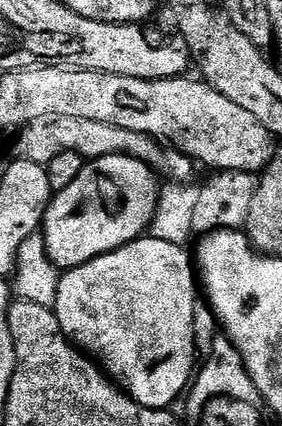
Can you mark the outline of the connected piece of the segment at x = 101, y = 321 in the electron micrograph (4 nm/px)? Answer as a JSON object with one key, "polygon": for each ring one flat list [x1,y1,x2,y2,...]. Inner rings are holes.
{"polygon":[[141,237,60,276,54,310,64,336,95,360,125,395,143,407,171,408,171,403,189,390,198,367,194,337,196,275,186,252,184,247,170,245,170,241]]}

